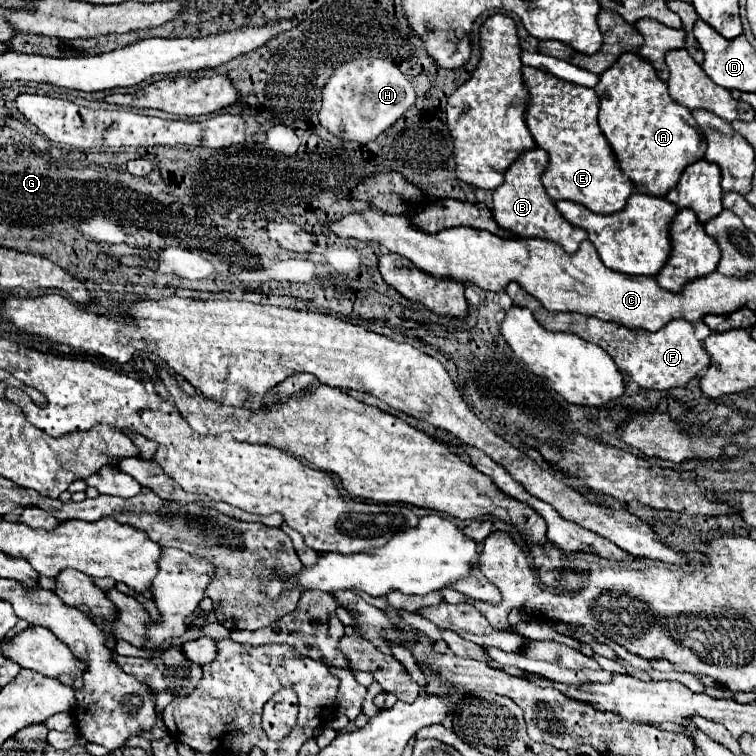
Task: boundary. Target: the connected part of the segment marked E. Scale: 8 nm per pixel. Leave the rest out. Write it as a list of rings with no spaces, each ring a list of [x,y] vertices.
[[[522,66],[522,80],[530,92],[526,126],[536,142],[550,156],[542,184],[552,200],[572,200],[592,212],[612,214],[626,206],[634,184],[620,174],[618,162],[598,126],[598,96],[592,88],[564,82],[548,72]]]

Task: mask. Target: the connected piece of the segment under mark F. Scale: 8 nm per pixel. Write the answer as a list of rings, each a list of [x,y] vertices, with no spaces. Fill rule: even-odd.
[[[510,282],[506,286],[506,294],[512,298],[516,306],[528,308],[534,314],[536,322],[542,324],[544,328],[554,330],[554,332],[558,330],[572,332],[580,336],[582,340],[604,348],[616,362],[626,384],[634,382],[640,388],[652,388],[652,390],[668,390],[676,386],[686,386],[710,362],[710,356],[706,354],[702,344],[696,340],[694,326],[688,320],[672,320],[658,332],[644,332],[644,330],[626,328],[616,322],[604,322],[594,316],[584,316],[584,314],[574,314],[574,312],[548,312],[534,296],[522,290],[522,286],[516,282]]]

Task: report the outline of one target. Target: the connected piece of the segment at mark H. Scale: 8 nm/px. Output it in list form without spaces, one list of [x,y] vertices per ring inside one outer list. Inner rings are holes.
[[[358,58],[336,68],[324,84],[318,120],[338,138],[368,144],[392,126],[410,106],[414,106],[414,102],[414,88],[392,62],[382,58]]]

